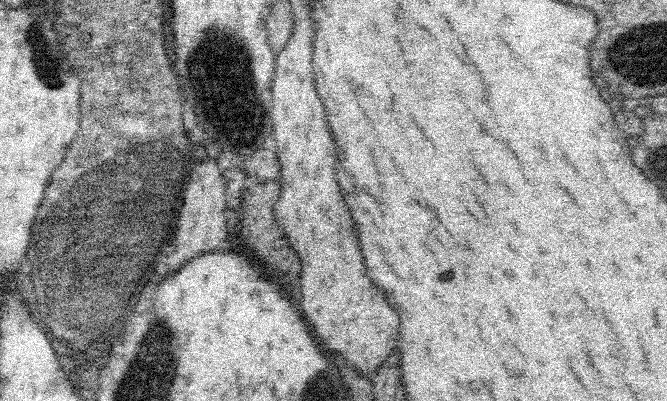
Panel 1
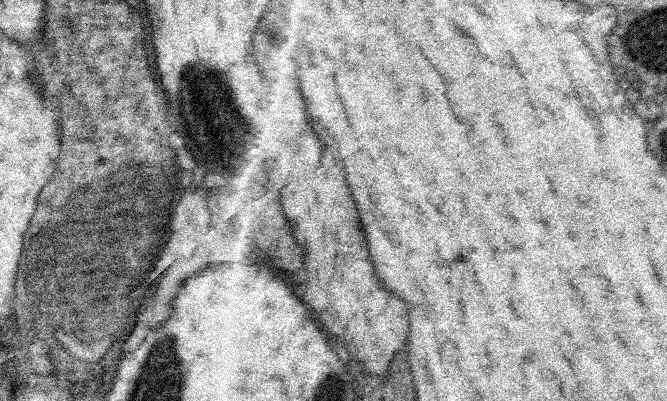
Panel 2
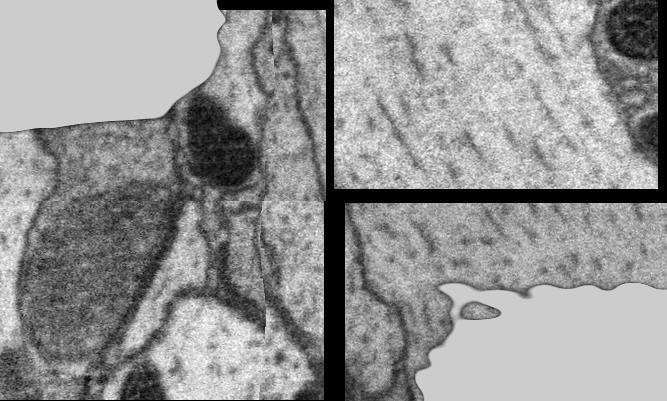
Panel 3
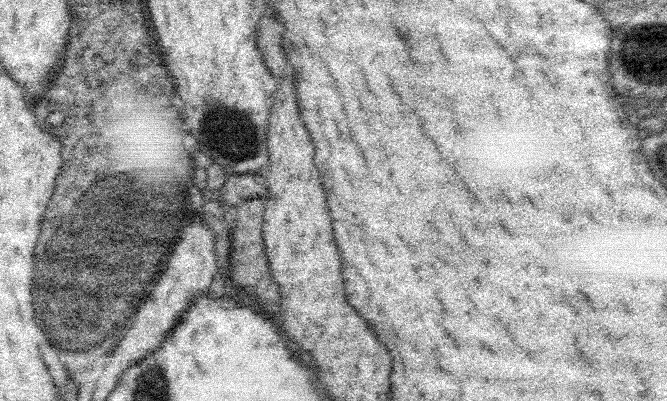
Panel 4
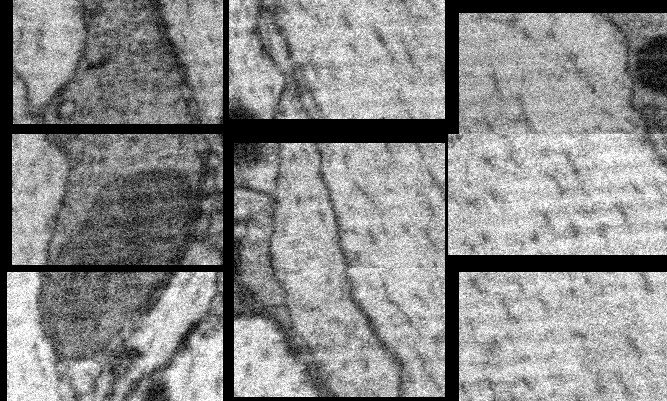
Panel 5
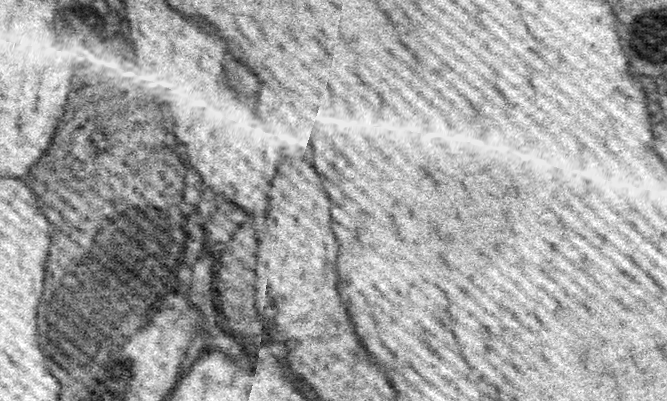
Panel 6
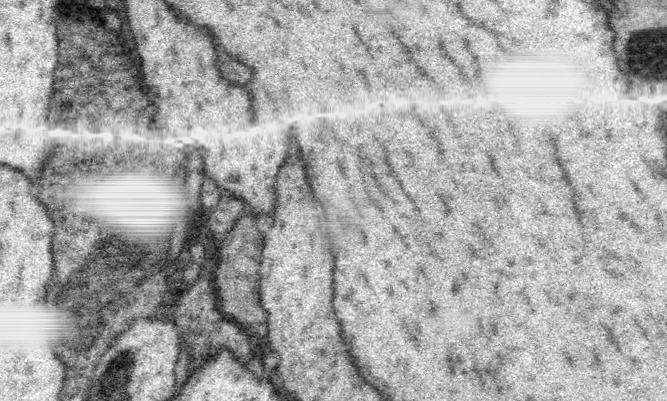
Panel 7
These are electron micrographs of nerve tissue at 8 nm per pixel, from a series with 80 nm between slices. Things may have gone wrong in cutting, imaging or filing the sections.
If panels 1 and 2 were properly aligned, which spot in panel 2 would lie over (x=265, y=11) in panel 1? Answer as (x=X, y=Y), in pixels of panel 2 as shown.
(x=253, y=26)

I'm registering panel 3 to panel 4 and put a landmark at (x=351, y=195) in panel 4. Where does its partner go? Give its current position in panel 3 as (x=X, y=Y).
(x=341, y=168)

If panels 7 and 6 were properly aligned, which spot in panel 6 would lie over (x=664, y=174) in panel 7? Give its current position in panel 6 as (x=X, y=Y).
(x=652, y=160)

